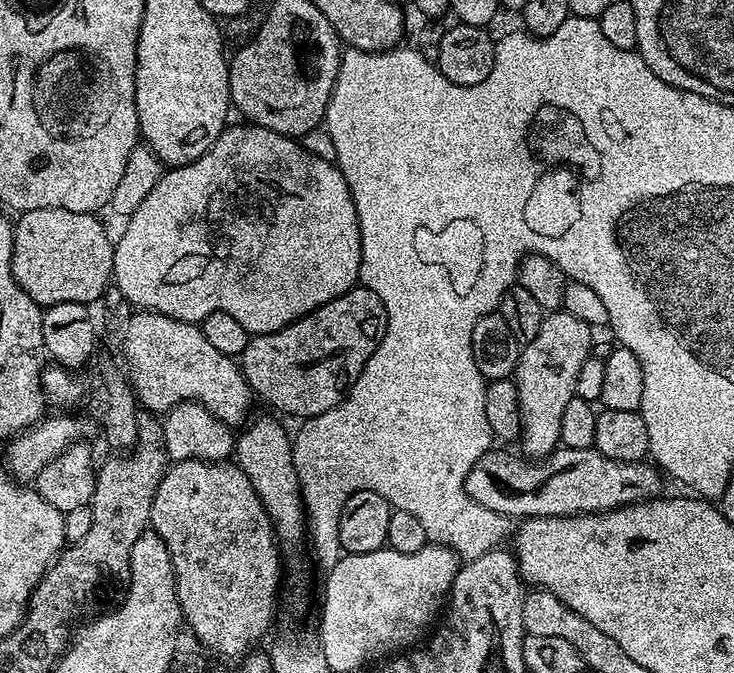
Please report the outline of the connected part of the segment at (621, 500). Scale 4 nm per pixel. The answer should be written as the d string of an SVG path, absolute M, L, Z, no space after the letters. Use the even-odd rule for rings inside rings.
M557 447L543 458L511 456L508 452L490 450L470 470L464 488L474 502L503 516L583 516L613 512L627 504L638 504L661 495L661 473L651 463L618 462L606 458L595 447Z

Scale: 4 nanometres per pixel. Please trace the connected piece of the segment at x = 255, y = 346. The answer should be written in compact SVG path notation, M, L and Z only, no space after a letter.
M357 286L272 333L253 335L242 357L248 385L277 413L307 418L338 406L386 334L382 298Z

